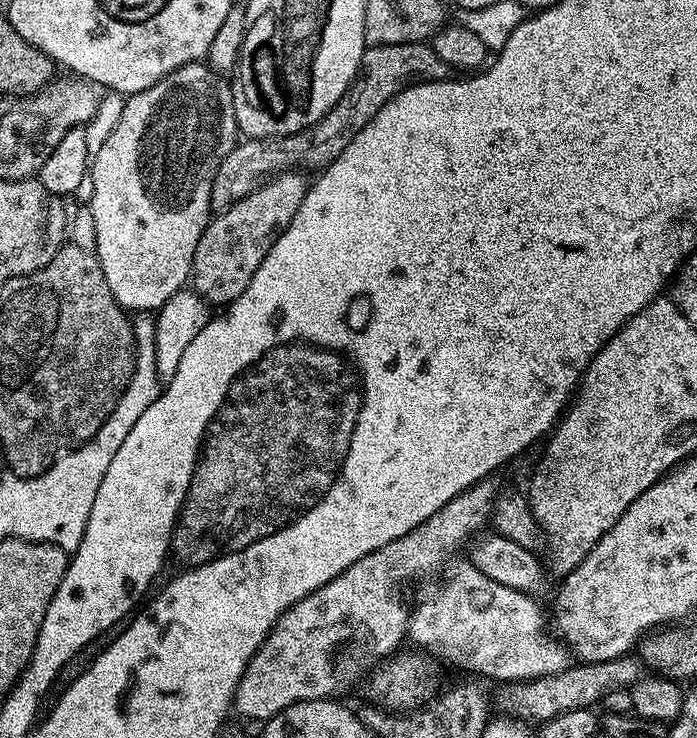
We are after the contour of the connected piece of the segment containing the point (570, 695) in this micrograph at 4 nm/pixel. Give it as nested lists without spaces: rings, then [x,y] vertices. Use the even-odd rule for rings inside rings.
[[[629,654],[619,656],[617,660],[607,660],[597,664],[581,663],[579,666],[569,667],[566,672],[559,672],[539,680],[505,683],[501,687],[504,689],[500,692],[499,711],[509,717],[519,717],[525,722],[533,722],[532,720],[547,722],[563,712],[592,708],[601,703],[607,692],[631,688],[642,676],[639,663],[641,664],[641,661],[635,655]]]

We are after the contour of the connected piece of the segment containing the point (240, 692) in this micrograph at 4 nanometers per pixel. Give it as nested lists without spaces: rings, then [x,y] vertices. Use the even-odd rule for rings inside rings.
[[[486,479],[468,488],[461,496],[456,496],[449,504],[442,506],[442,510],[438,510],[426,522],[410,530],[410,534],[371,552],[326,586],[298,601],[276,623],[271,634],[264,640],[264,645],[248,663],[236,687],[235,711],[259,722],[273,720],[280,712],[297,703],[339,697],[339,692],[350,691],[364,675],[365,679],[385,660],[397,655],[402,648],[400,643],[408,636],[410,623],[410,604],[408,608],[404,601],[404,583],[434,575],[464,543],[467,545],[473,537],[489,527],[498,503],[498,493],[492,483],[491,479]]]

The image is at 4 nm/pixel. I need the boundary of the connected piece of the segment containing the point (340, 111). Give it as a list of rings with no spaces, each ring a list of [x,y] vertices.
[[[427,43],[423,44],[374,44],[364,49],[360,70],[344,97],[324,115],[310,131],[296,132],[292,136],[279,136],[277,140],[245,139],[237,143],[230,154],[218,166],[218,174],[212,187],[213,209],[223,210],[234,206],[242,198],[254,194],[273,176],[281,176],[293,170],[323,170],[340,157],[342,150],[354,142],[356,135],[402,90],[416,84],[429,84],[435,80],[447,80],[450,69]]]

